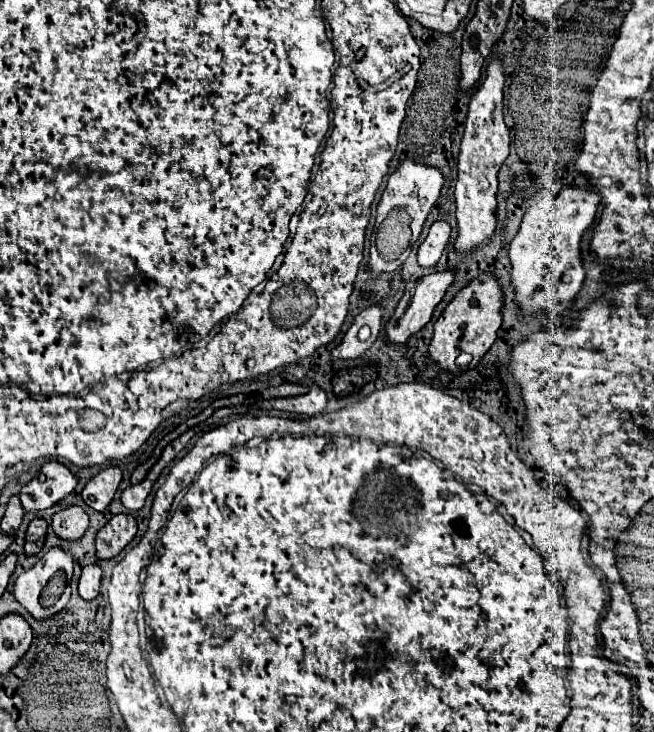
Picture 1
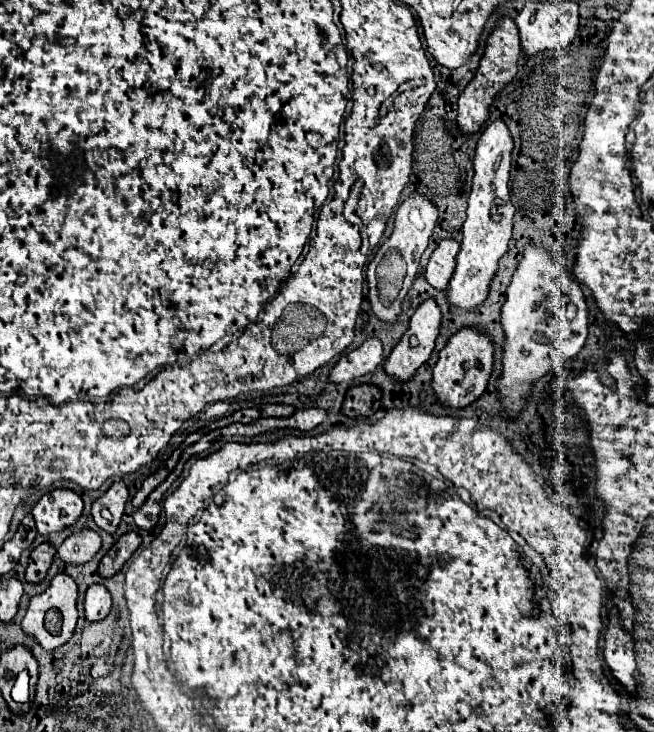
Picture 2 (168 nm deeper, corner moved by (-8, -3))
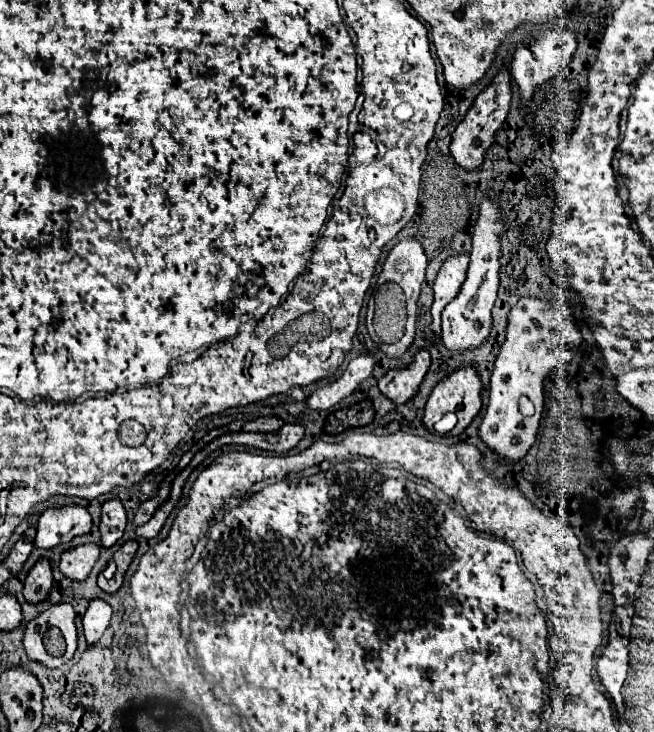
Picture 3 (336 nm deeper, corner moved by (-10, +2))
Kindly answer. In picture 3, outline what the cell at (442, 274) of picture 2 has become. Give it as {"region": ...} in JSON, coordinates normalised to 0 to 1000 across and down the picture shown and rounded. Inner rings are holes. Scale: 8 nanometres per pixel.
{"region":[[[703,346],[685,351],[667,376],[664,414],[661,414],[661,449],[667,458],[673,458],[673,428],[697,406],[697,398],[703,398],[713,367],[716,367],[716,348]]]}

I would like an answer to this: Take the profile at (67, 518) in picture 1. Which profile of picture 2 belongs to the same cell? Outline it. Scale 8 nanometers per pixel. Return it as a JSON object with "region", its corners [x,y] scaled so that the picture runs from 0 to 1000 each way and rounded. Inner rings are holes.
{"region":[[[128,721],[122,730],[113,730],[98,738],[98,743],[89,749],[89,760],[101,770],[122,773],[122,770],[138,768],[144,757],[153,751],[153,746],[156,746],[153,732],[144,724]]]}

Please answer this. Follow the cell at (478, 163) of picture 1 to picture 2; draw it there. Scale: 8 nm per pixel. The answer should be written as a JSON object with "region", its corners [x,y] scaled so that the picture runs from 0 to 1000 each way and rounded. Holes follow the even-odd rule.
{"region":[[[768,164],[752,167],[734,186],[725,216],[725,246],[716,270],[716,298],[706,311],[706,333],[700,347],[700,361],[688,383],[685,413],[703,423],[728,423],[746,407],[749,385],[761,369],[761,355],[777,344],[777,331],[783,322],[783,295],[786,281],[780,276],[777,235],[780,235],[783,189]]]}

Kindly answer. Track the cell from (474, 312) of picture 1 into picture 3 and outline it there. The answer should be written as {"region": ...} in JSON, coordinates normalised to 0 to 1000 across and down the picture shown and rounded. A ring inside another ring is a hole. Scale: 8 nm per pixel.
{"region":[[[725,499],[694,504],[688,512],[682,512],[664,529],[648,559],[648,581],[654,583],[654,589],[661,589],[661,581],[679,564],[691,561],[700,570],[700,578],[691,586],[691,594],[706,592],[737,556],[734,534],[737,534],[737,520]]]}

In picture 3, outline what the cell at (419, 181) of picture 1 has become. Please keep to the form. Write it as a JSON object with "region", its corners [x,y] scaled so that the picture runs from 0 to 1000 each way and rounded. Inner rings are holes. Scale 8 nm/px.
{"region":[[[621,324],[615,329],[609,329],[590,348],[587,359],[584,359],[584,370],[578,376],[578,387],[590,387],[590,384],[606,384],[618,400],[621,400],[621,417],[624,417],[624,441],[621,441],[621,455],[612,466],[606,469],[584,469],[578,466],[578,474],[596,485],[596,488],[612,488],[630,469],[633,463],[633,452],[636,452],[636,428],[639,428],[639,419],[636,419],[636,411],[639,411],[639,403],[642,403],[642,392],[648,387],[648,370],[651,370],[651,348],[648,348],[648,337],[642,335],[642,329],[636,324]]]}

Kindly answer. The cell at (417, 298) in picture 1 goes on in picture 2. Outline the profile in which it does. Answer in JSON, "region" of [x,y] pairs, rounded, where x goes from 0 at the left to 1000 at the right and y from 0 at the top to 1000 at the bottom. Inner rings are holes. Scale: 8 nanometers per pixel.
{"region":[[[661,407],[648,410],[627,437],[627,448],[587,495],[587,508],[609,522],[624,522],[657,489],[673,454],[673,423]]]}

